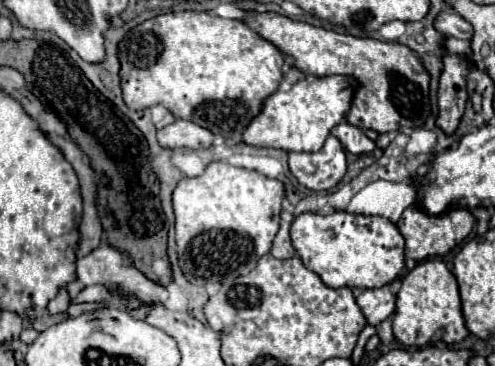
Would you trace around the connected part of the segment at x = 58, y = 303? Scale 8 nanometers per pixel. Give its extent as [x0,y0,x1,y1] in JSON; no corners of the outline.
[47,288,69,314]

